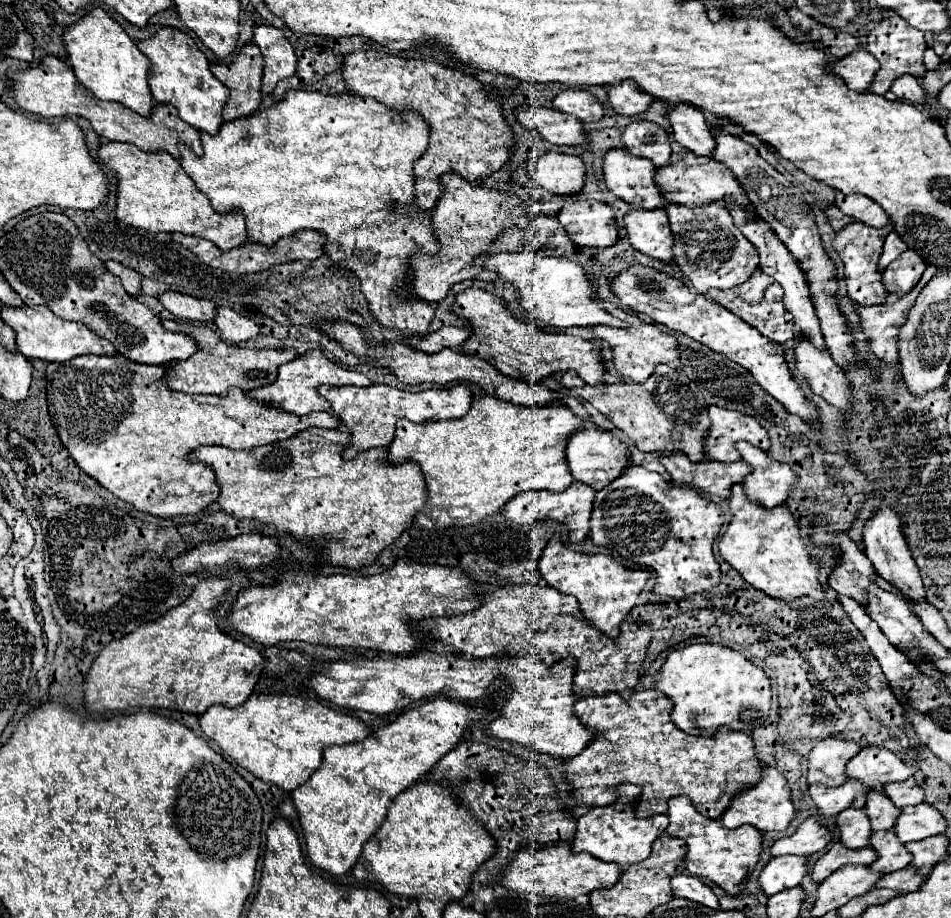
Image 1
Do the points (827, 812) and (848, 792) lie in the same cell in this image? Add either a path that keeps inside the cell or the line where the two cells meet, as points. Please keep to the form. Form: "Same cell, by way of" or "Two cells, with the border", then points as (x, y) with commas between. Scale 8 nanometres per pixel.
Same cell, by way of (836, 808)

